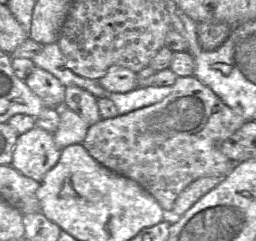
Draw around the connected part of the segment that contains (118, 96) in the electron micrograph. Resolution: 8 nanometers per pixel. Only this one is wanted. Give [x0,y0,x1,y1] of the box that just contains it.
[106,86,172,115]

